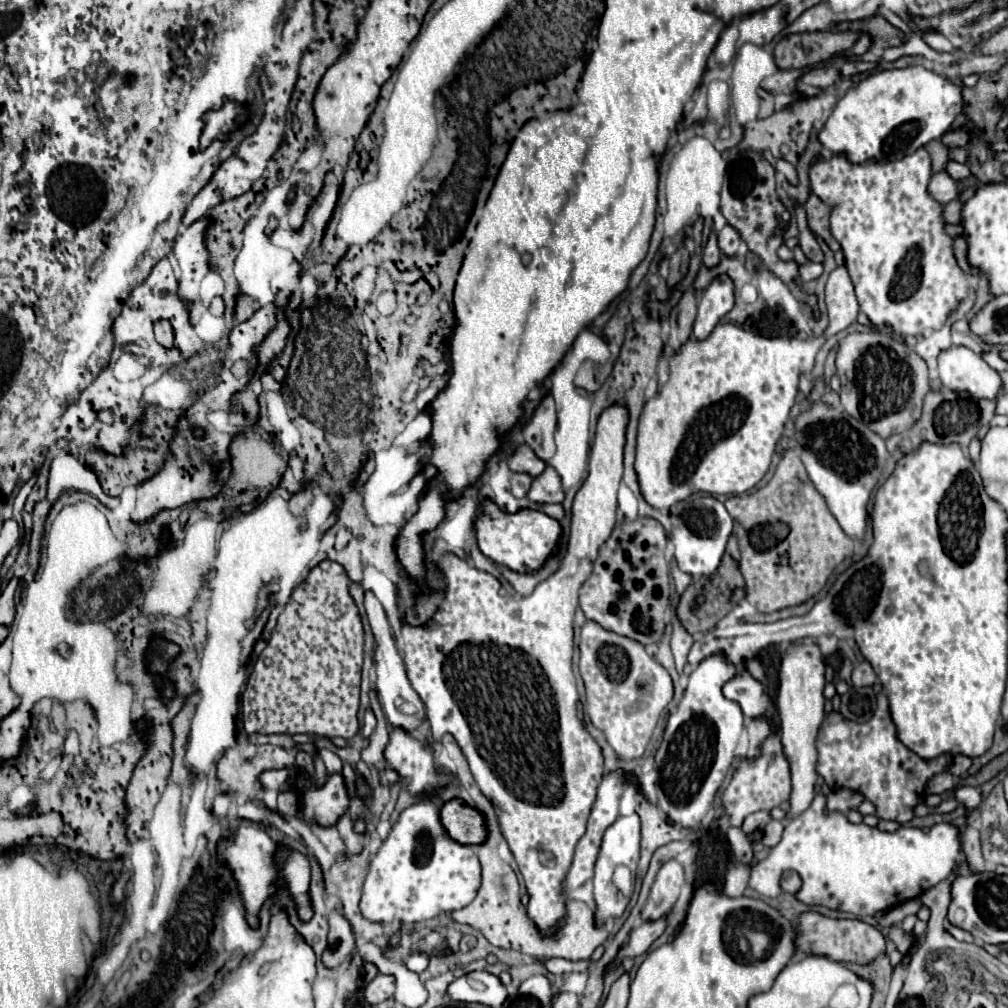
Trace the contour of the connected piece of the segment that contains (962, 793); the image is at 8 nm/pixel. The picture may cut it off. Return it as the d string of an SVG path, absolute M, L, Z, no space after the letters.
M968 785L958 787L958 789L950 789L948 795L952 795L956 801L962 801L962 803L968 807L968 811L976 809L976 807L982 803L982 795L980 795L980 791L974 789L974 787L968 787Z

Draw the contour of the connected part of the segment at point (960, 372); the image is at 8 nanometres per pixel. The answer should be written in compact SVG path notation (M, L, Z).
M954 345L938 355L940 381L948 389L968 391L972 397L996 399L1002 393L1000 375L972 349Z

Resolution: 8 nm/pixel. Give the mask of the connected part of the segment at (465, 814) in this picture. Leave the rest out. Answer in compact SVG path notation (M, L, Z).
M462 799L446 801L440 809L440 821L448 835L462 845L474 845L484 841L482 813L474 807L468 807Z

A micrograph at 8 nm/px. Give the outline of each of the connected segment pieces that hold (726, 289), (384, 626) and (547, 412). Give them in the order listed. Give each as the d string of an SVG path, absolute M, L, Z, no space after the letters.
M718 275L702 293L694 321L694 337L704 339L718 321L734 307L734 283L728 275Z
M366 591L364 593L364 607L366 607L366 613L368 613L368 621L370 621L370 627L372 627L372 633L374 633L374 639L376 639L376 651L374 651L374 669L376 669L376 691L378 691L378 697L382 699L384 703L384 713L388 717L388 723L394 725L394 727L402 727L402 729L408 729L410 733L416 731L416 727L422 723L424 719L424 703L420 701L418 693L412 689L408 677L406 677L406 669L404 669L404 661L400 657L400 651L396 647L396 639L390 631L390 625L388 625L388 619L386 619L386 611L384 607L380 605L380 601L374 597L372 591Z
M546 393L534 411L534 417L530 419L530 425L524 427L522 435L538 457L548 457L548 453L556 453L554 429L556 429L556 405L552 393Z

